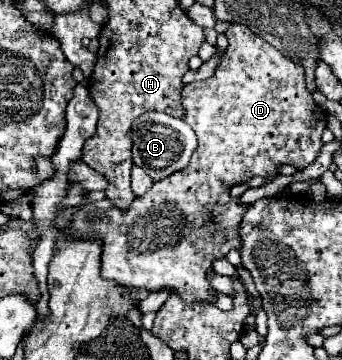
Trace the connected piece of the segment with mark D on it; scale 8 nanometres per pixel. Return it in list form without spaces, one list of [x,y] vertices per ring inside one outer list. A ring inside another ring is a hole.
[[[232,23],[226,31],[228,49],[216,67],[214,77],[206,81],[194,81],[182,89],[182,105],[186,115],[182,117],[198,135],[198,149],[190,157],[190,165],[150,187],[142,197],[136,197],[132,205],[122,211],[108,199],[90,201],[76,209],[70,217],[70,237],[74,239],[98,239],[102,241],[102,267],[100,275],[108,281],[116,281],[126,287],[158,291],[168,287],[178,291],[186,301],[212,301],[212,287],[206,273],[212,271],[212,261],[228,255],[230,249],[240,249],[238,225],[246,211],[238,199],[230,199],[228,187],[252,179],[252,175],[268,175],[268,165],[290,163],[298,169],[316,161],[322,149],[322,131],[326,129],[326,113],[312,99],[306,89],[304,69],[286,59],[278,49],[254,35],[246,25]]]

